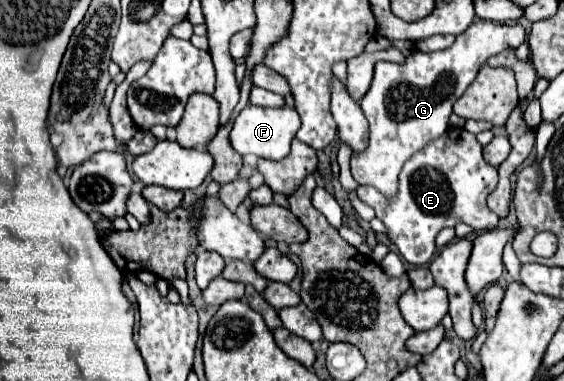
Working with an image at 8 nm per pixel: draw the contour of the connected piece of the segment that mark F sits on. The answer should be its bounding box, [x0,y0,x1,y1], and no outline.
[230,105,300,161]

